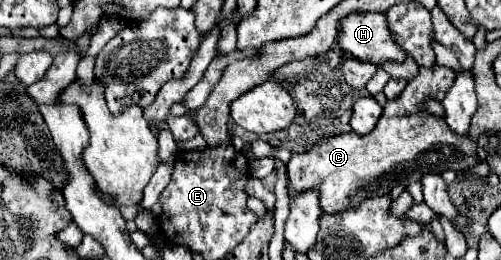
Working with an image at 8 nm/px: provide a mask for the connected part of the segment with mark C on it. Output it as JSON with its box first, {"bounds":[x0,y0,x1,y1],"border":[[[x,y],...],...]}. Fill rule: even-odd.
{"bounds":[287,65,477,215],"border":[[[443,65],[419,67],[419,75],[407,83],[397,101],[387,101],[385,111],[377,127],[369,135],[355,135],[353,131],[323,135],[315,139],[309,151],[293,153],[287,163],[289,195],[297,195],[309,189],[319,189],[319,205],[323,213],[335,215],[347,209],[355,209],[369,197],[381,197],[391,193],[393,187],[407,187],[419,181],[423,175],[443,171],[463,171],[477,163],[477,143],[467,135],[453,135],[445,119],[433,117],[423,111],[423,99],[445,97],[455,80],[455,71]],[[399,121],[405,127],[399,127]]]}

